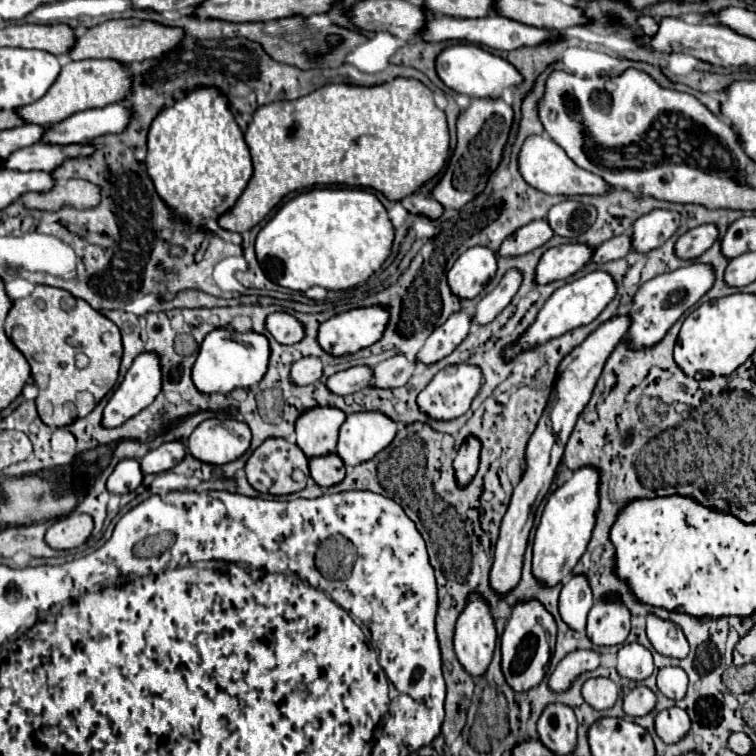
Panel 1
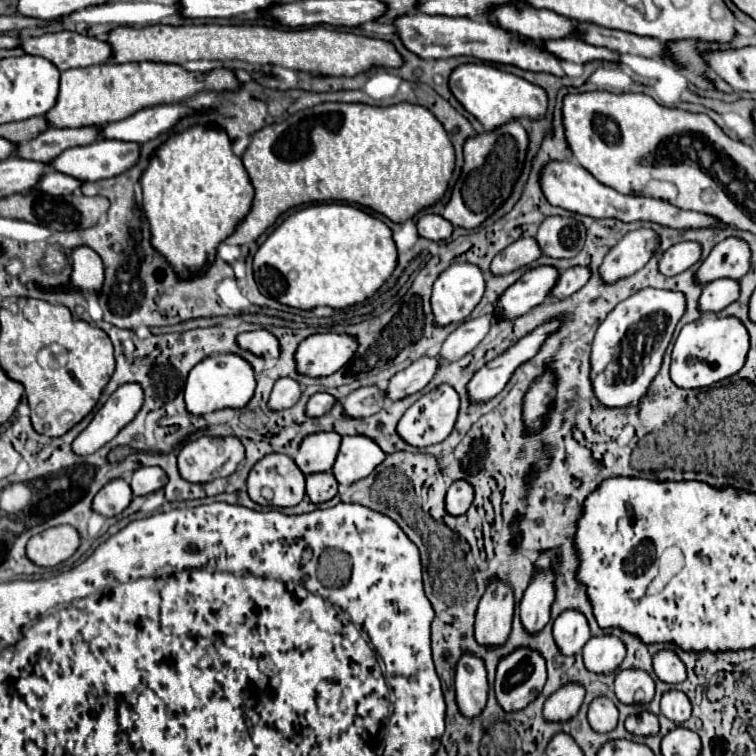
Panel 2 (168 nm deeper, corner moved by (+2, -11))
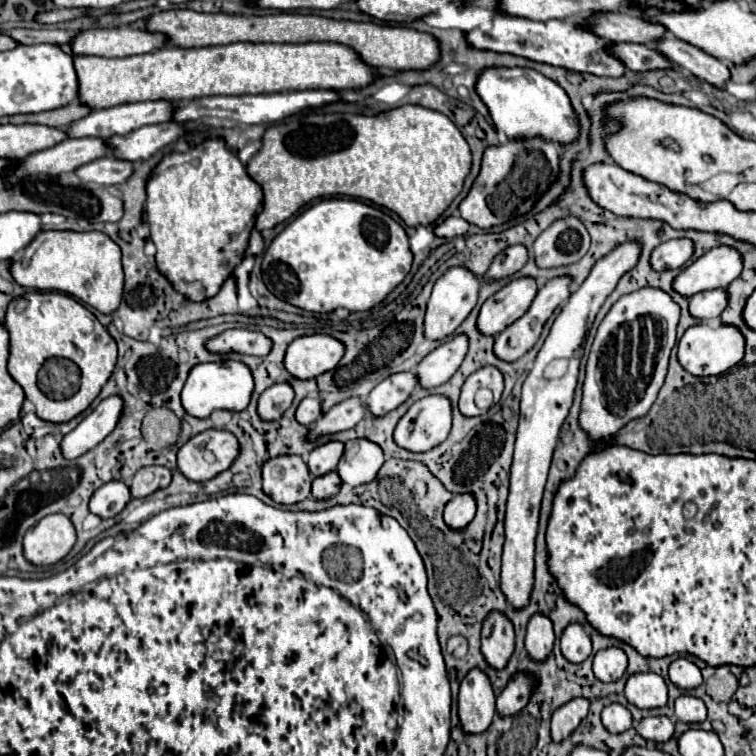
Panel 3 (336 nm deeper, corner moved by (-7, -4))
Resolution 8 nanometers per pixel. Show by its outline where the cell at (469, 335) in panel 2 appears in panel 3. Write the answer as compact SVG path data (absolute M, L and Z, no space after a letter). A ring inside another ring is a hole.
M461 334L443 342L429 356L425 356L425 360L421 360L419 366L415 368L419 386L435 388L445 384L461 366L465 352L467 352L467 340Z

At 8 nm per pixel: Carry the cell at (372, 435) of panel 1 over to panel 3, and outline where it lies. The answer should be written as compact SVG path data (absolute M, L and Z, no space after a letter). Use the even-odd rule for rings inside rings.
M361 438L345 442L343 458L339 460L337 474L349 486L361 486L375 480L379 468L383 466L385 458L377 444Z

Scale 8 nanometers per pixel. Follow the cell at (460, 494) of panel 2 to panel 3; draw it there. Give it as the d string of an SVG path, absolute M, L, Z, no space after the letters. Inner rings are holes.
M457 494L453 496L443 512L443 520L451 530L461 530L465 528L473 516L475 516L475 500L469 494Z

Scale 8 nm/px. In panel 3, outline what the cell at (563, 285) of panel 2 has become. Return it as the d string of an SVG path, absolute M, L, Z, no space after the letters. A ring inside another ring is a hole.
M559 276L559 278L549 280L543 288L537 290L537 296L535 296L533 304L529 306L529 310L527 310L519 320L515 320L511 326L507 326L503 332L499 332L499 334L495 336L493 354L495 354L499 360L515 362L517 358L521 358L523 354L527 354L527 352L533 348L533 344L535 344L537 338L541 336L541 330L543 330L545 322L551 318L553 310L555 310L561 302L565 302L565 300L569 298L569 282L571 282L571 280L569 280L567 276Z

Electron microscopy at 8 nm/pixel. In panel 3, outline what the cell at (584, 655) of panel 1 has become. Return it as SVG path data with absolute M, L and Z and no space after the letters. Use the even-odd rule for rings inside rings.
M571 700L569 704L563 704L557 708L551 720L551 738L553 742L561 742L571 736L571 732L581 724L581 720L587 716L589 700Z

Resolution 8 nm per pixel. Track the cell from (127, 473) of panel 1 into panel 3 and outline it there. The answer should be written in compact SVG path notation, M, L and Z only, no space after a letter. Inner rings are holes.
M113 480L97 488L97 492L91 496L89 510L99 518L113 518L127 506L129 500L131 500L129 488L119 480Z

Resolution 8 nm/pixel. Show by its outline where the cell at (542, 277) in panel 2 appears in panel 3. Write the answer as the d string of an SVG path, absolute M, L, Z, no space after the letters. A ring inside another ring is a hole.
M533 278L511 280L481 306L477 316L479 332L485 336L497 336L503 332L509 324L527 312L535 292L537 284Z

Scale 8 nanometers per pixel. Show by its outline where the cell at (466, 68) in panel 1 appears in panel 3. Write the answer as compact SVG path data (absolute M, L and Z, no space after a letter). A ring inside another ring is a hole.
M487 68L477 80L477 94L487 104L493 124L509 140L543 138L571 144L579 138L581 124L567 92L553 80L529 68Z

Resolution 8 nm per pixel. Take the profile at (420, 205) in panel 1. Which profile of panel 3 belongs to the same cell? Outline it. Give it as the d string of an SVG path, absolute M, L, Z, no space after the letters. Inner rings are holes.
M449 216L445 222L435 226L435 234L439 238L455 238L455 236L463 236L469 230L469 222L463 220L461 216Z

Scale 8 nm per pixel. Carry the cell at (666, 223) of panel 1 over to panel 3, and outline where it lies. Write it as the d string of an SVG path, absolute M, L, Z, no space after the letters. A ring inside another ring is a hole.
M625 242L595 264L587 280L561 306L561 312L557 314L553 322L553 330L549 330L549 336L545 338L535 358L535 366L529 372L527 380L523 382L521 416L519 416L515 456L513 456L513 466L511 466L507 514L505 514L507 540L503 546L503 568L501 568L501 592L505 594L507 604L511 604L515 610L521 610L529 604L529 596L533 588L533 552L535 552L535 536L537 536L537 526L539 526L541 496L543 496L551 456L557 446L559 430L573 402L579 362L583 356L585 334L591 328L605 298L617 286L619 278L637 264L639 250L641 248L637 242Z

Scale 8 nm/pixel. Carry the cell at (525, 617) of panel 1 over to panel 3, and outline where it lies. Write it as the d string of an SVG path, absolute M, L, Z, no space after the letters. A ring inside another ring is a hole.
M517 674L509 682L509 686L501 692L501 696L497 698L499 716L513 716L513 714L521 712L521 708L525 708L525 704L529 702L533 684L535 684L535 680L531 676Z

